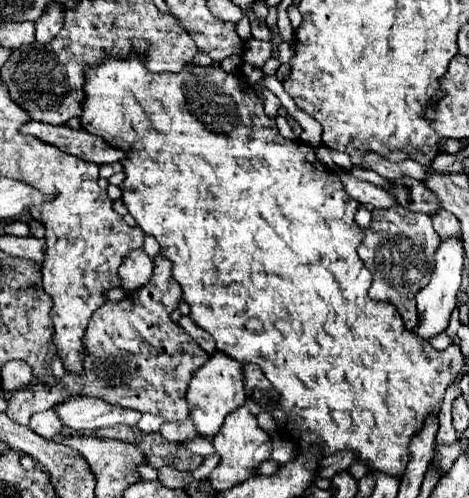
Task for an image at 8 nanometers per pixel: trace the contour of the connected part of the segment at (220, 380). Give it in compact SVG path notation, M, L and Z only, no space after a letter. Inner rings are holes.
M214 352L210 360L194 372L186 392L190 420L194 422L194 428L198 430L198 434L212 440L214 434L218 434L218 430L222 428L224 418L232 410L238 410L244 404L244 398L246 396L244 396L244 384L242 384L242 364L222 352Z

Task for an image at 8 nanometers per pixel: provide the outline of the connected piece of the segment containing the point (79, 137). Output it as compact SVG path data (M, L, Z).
M28 122L20 128L22 134L32 134L48 144L58 146L62 152L72 154L76 158L82 158L86 162L94 164L108 164L118 162L126 154L120 148L114 148L106 144L102 138L86 132L86 130L74 130L70 126L50 126L46 122Z

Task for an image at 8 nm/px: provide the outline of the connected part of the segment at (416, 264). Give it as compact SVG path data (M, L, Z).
M394 206L388 210L372 210L372 224L366 230L362 244L358 246L360 260L372 272L370 298L394 304L408 330L418 324L414 296L418 290L422 290L422 286L426 286L426 282L430 282L438 240L440 236L432 228L432 218L428 214L418 214L402 206Z

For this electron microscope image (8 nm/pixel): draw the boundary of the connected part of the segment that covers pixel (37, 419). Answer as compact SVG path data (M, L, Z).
M46 410L46 412L38 412L30 418L30 424L28 424L36 434L52 440L54 436L62 434L64 432L64 426L62 426L62 420L58 418L58 414L54 414L54 410Z

